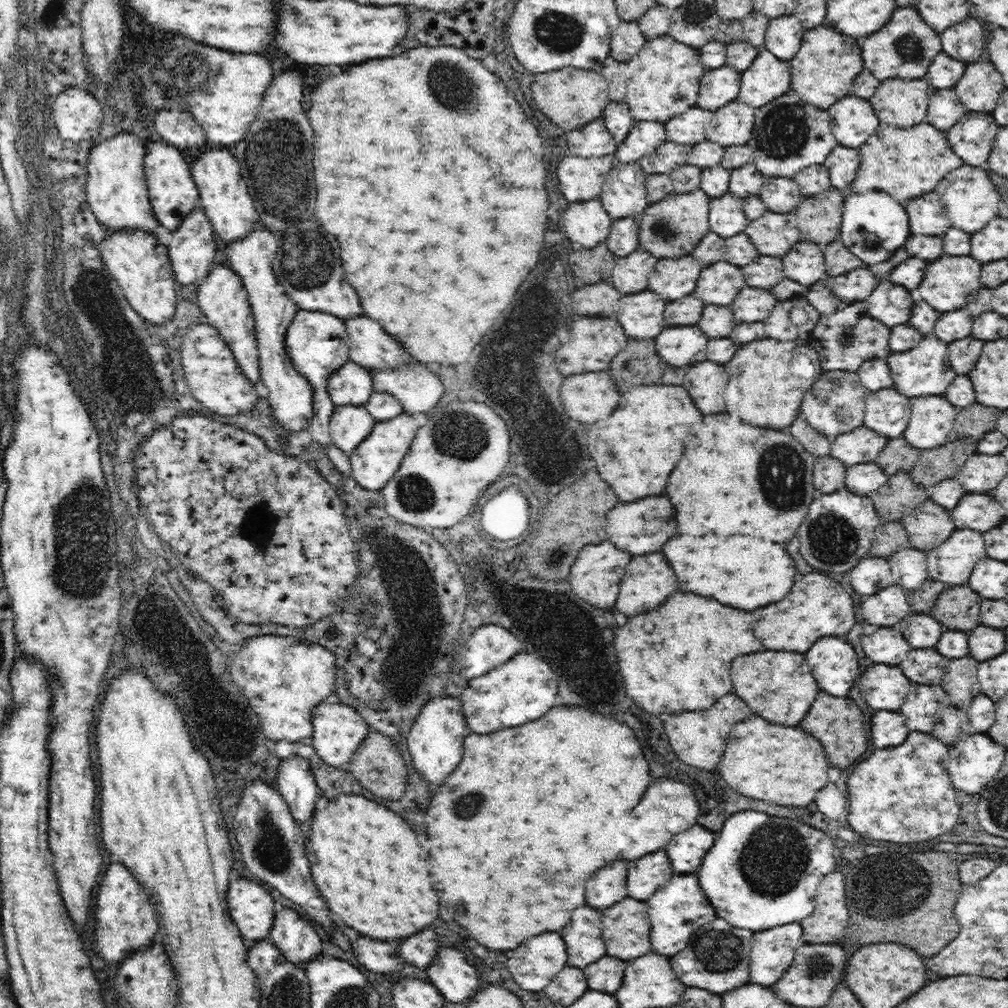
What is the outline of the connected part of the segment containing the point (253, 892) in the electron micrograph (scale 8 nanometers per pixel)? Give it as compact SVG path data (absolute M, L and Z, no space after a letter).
M240 876L240 880L230 882L230 890L227 894L227 909L234 921L234 924L242 933L246 948L255 942L268 939L275 917L274 899L260 884L246 880Z

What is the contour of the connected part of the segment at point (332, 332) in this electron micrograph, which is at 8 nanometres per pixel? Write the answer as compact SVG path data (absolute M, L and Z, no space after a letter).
M297 309L297 312L289 324L285 336L285 347L292 365L308 379L312 385L312 395L314 395L314 414L310 420L308 429L312 438L326 448L333 444L330 437L330 417L335 404L331 401L327 392L327 380L330 374L338 370L339 366L349 362L349 338L344 326L344 321L335 314L319 311L309 311Z

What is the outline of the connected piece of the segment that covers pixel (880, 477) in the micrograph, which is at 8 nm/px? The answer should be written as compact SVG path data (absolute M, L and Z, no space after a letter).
M872 461L847 467L845 486L850 492L864 496L877 491L887 479L881 466Z

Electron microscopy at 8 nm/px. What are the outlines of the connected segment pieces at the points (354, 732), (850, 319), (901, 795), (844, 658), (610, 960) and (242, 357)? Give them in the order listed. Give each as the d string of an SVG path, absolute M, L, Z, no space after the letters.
M335 699L324 700L313 710L312 746L316 754L330 766L348 769L355 750L370 732L365 718L351 706L342 704Z
M825 279L805 288L802 295L820 314L811 334L811 344L818 350L824 371L840 369L857 372L863 362L875 358L884 359L891 353L891 329L868 312L867 301L843 301L838 295L830 292L825 285Z
M910 731L906 740L902 743L902 746L892 746L892 748L884 748L884 750L874 750L872 756L868 756L864 762L860 762L852 776L848 778L848 790L850 790L850 814L848 814L848 822L850 826L860 832L864 838L874 838L874 840L886 840L886 842L924 842L924 840L930 840L930 838L937 838L940 834L944 835L948 830L954 829L958 820L958 804L956 804L956 790L952 788L952 779L948 778L948 772L946 772L946 762L948 762L948 744L942 744L941 740L936 740L931 733L923 733L918 731Z
M820 638L806 652L806 662L820 688L832 696L846 696L860 672L854 648L840 638Z
M602 956L598 962L592 962L590 966L584 968L589 988L614 992L616 986L622 984L624 966L626 962L614 956Z
M228 264L211 268L207 276L198 282L197 303L202 313L206 315L206 322L215 326L224 337L246 378L252 384L258 384L261 378L255 320L248 292L241 277Z

